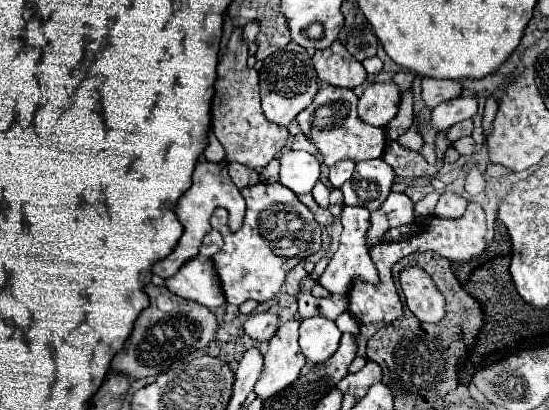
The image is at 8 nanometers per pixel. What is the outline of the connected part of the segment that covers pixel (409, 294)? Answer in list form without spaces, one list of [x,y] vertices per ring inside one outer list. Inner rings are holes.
[[[404,269],[399,280],[406,304],[419,321],[437,323],[441,317],[445,317],[445,299],[423,269]]]

